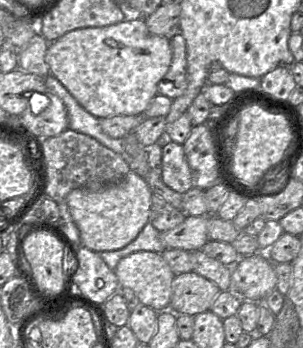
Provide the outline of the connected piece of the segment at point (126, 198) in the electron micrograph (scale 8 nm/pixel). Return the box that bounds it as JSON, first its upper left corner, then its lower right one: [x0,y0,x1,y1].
[67,171,152,252]

